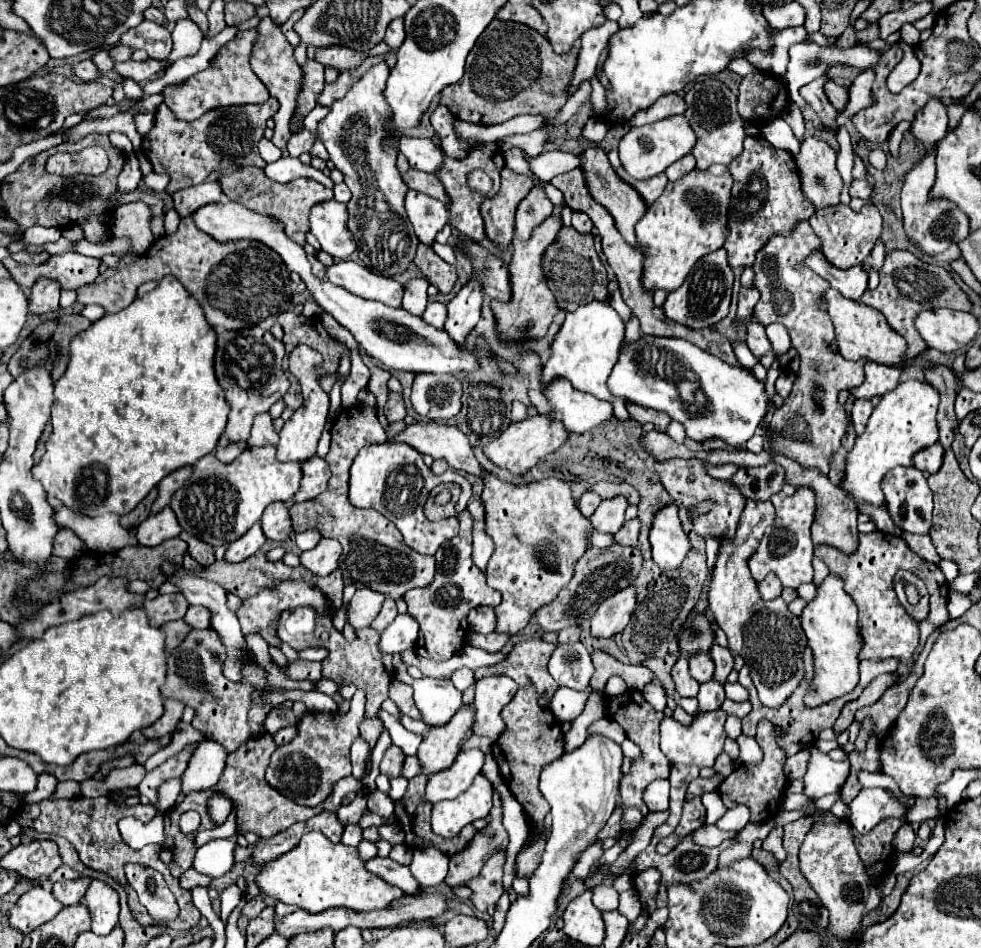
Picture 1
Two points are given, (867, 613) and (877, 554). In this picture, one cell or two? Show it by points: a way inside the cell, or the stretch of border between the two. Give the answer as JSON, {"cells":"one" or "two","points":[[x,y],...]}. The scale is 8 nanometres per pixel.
{"cells":"one","points":[[875,579]]}

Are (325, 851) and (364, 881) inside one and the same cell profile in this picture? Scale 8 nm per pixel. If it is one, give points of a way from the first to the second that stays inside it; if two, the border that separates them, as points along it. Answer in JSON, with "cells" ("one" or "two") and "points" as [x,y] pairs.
{"cells":"one","points":[[327,867]]}

